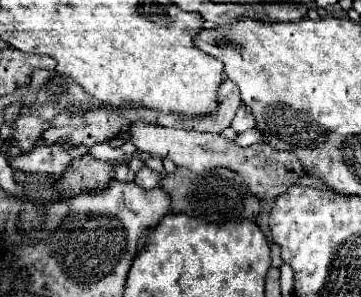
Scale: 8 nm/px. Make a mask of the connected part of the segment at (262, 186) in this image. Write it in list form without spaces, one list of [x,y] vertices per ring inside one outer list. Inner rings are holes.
[[[150,122],[132,124],[132,128],[128,130],[128,136],[140,152],[146,152],[158,158],[170,158],[176,166],[184,166],[196,174],[204,172],[206,168],[216,168],[216,166],[230,168],[244,178],[250,192],[260,200],[272,200],[276,196],[282,196],[288,190],[288,186],[296,184],[302,176],[310,176],[310,172],[304,170],[304,166],[294,154],[278,152],[270,144],[264,144],[264,142],[242,148],[234,140],[226,140],[220,134],[202,134],[194,130],[162,128]]]

